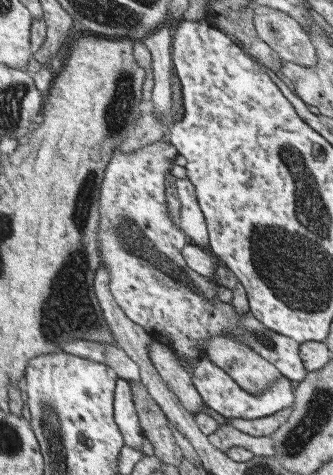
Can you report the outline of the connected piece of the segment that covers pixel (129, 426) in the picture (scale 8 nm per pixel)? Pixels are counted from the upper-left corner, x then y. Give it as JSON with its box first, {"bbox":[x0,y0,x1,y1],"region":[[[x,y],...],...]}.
{"bbox":[115,378,144,451],"region":[[[120,378],[115,394],[116,419],[125,437],[125,444],[143,451],[144,430],[140,428],[140,417],[135,405],[131,381]]]}

